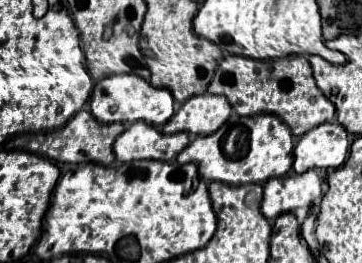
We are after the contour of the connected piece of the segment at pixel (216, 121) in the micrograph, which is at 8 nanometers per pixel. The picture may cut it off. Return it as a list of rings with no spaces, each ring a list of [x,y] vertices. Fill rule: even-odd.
[[[205,92],[203,96],[189,98],[175,116],[163,126],[165,134],[189,132],[189,134],[211,134],[231,114],[231,104],[225,96]]]

